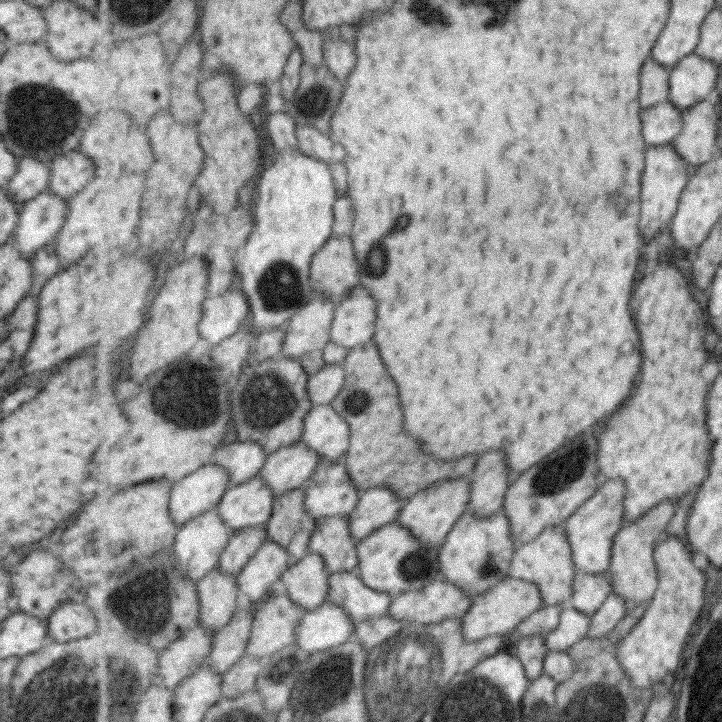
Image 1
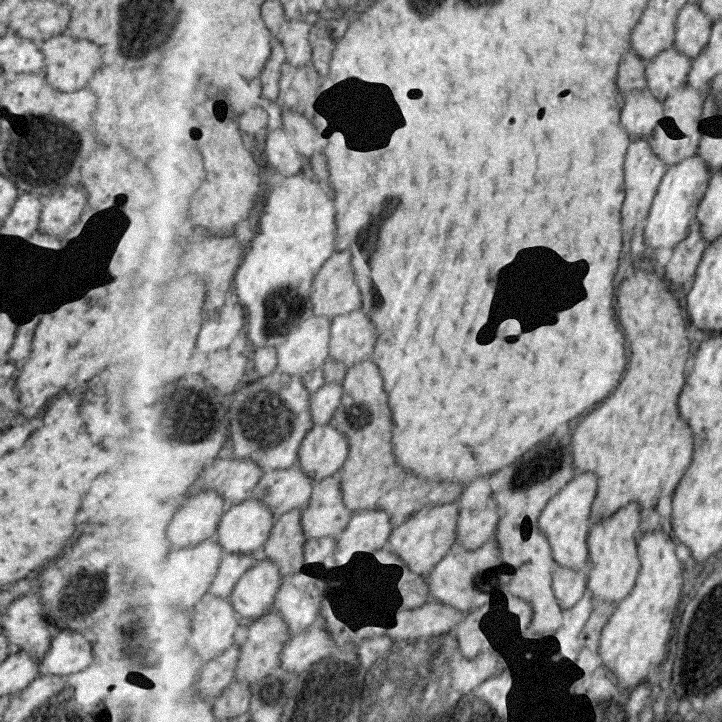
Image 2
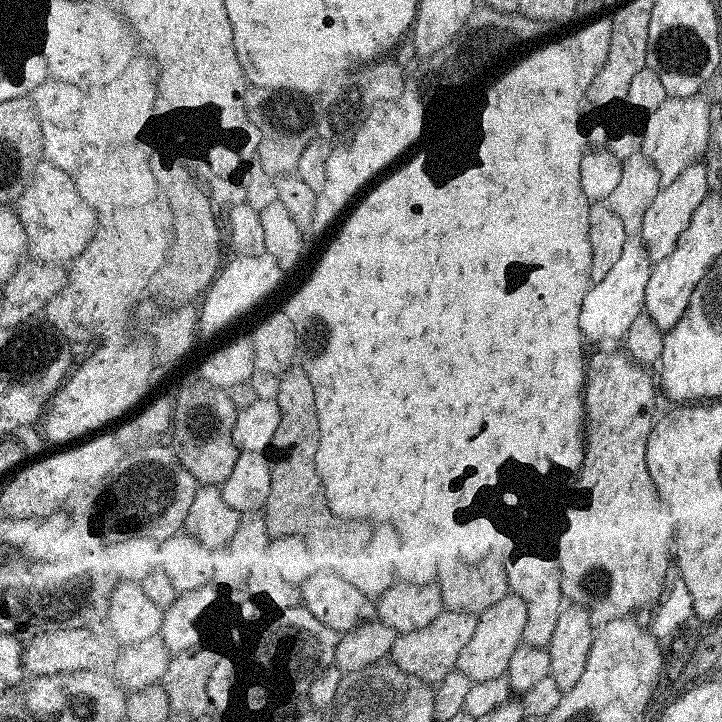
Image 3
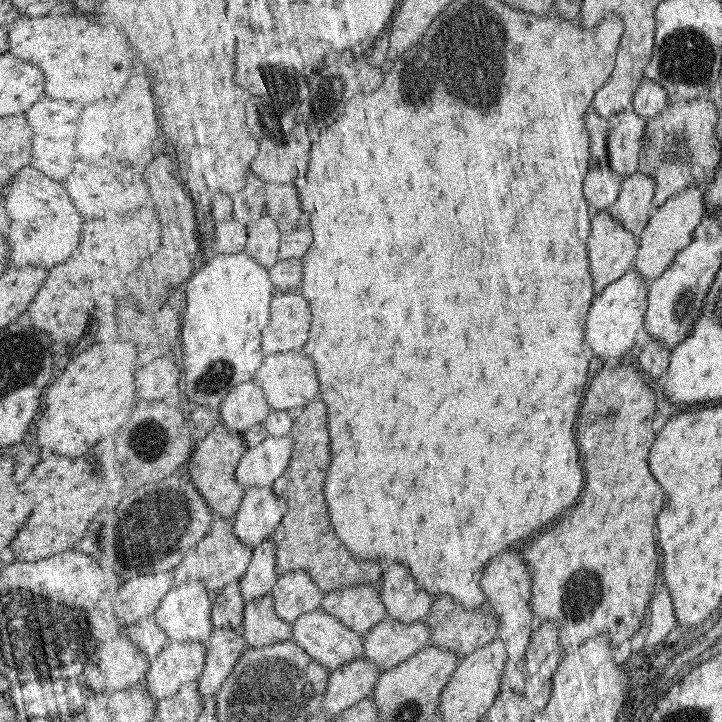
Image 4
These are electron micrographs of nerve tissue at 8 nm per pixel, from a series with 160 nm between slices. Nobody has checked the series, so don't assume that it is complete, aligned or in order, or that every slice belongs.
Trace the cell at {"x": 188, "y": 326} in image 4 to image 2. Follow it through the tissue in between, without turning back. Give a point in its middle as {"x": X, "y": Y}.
{"x": 299, "y": 235}

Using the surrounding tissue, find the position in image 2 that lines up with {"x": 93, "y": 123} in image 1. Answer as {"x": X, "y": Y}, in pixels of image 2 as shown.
{"x": 103, "y": 146}

